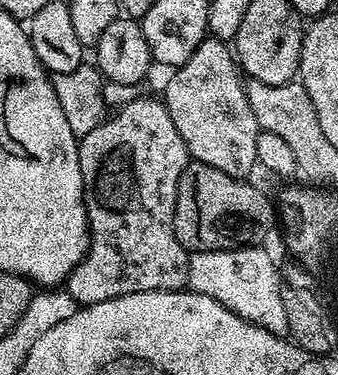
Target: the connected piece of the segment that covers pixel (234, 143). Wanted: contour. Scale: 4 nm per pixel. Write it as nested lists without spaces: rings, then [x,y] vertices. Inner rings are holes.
[[[207,36],[193,55],[175,68],[172,81],[164,88],[164,100],[166,110],[172,115],[172,123],[176,123],[176,131],[180,131],[180,139],[184,139],[193,160],[208,163],[208,167],[216,167],[216,171],[224,171],[224,175],[229,177],[249,178],[249,173],[258,165],[256,139],[260,130],[256,115],[252,115],[252,107],[248,107],[240,66],[227,42]]]

